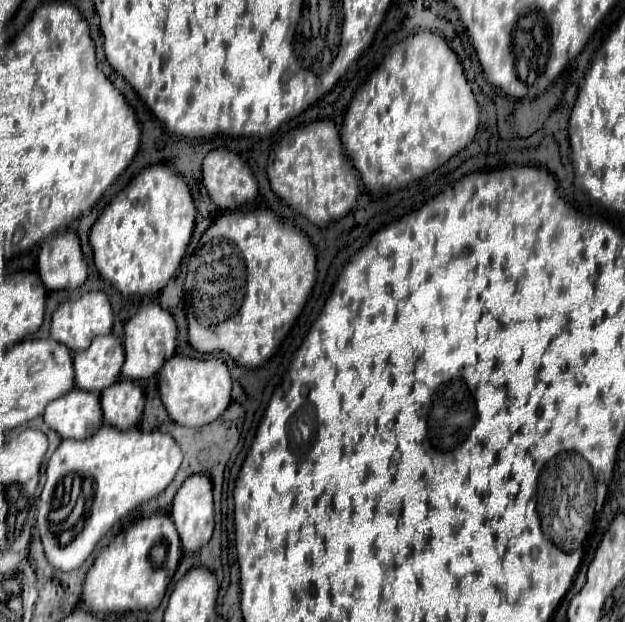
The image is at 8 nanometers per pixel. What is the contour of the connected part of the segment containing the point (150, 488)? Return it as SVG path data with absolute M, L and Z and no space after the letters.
M104 424L88 440L62 440L46 468L46 482L38 500L38 532L46 550L46 558L54 568L76 570L96 548L98 540L132 510L156 498L176 476L182 464L182 450L170 434L142 432L130 428L122 432Z

